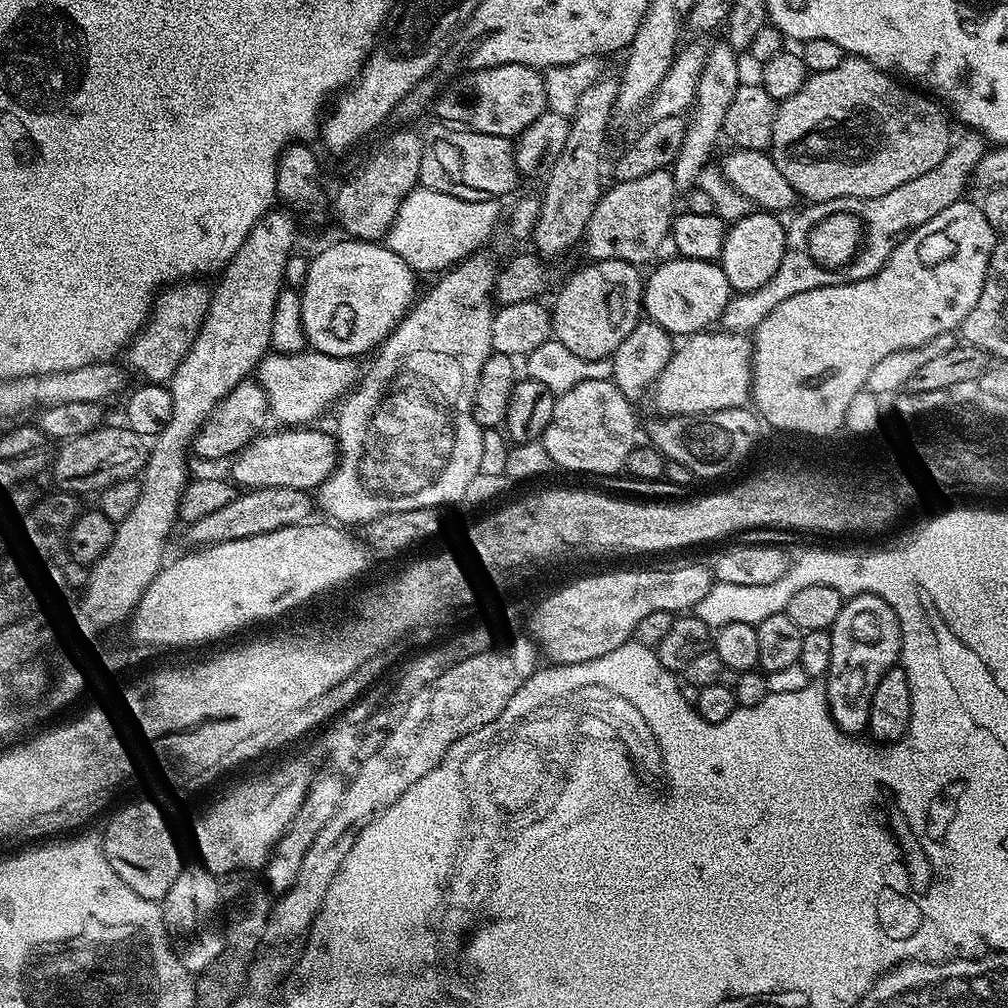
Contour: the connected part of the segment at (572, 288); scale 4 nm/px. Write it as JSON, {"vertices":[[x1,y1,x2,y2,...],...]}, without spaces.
{"vertices":[[597,260,595,262,585,263,585,265,585,268,578,269,577,272,561,286,560,293,556,296,556,305,551,305,552,336,558,342,562,342,562,346,566,346,566,350,570,350,573,354,578,354,578,358,586,358,587,360,606,360,616,355,618,346,622,346,622,342,626,342,626,338,633,332,642,319,644,280,642,279,641,269,630,262,622,262,621,260]]}

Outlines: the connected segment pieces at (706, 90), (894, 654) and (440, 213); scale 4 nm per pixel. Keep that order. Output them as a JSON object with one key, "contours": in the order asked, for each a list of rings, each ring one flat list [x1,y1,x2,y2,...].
{"contours":[[[720,38,718,40,719,41,716,45,713,43,708,49,708,57,706,58,704,65,702,66,702,74,698,78,698,82,696,83,696,94,694,97,694,103,691,105,690,108,690,113,692,112,692,117,690,115,687,117,686,127,684,129,684,137,682,138,682,146,678,150,676,161,674,161,670,166,670,171,672,174,672,187,677,193,680,194,686,194,691,188,697,187,697,180,699,178,699,175,702,174,704,168,710,164,710,161,712,160,712,151,715,150,716,143,718,143,719,140,722,140,722,137,724,136,724,119,726,118,726,110,730,110,730,102,734,98,734,94,736,93,736,91,740,89,740,85,742,83,742,77,740,77,741,57,735,51,733,51,733,49,730,47,730,45,728,45,727,41,724,38]],[[867,592,861,596,849,596,844,601,838,618,832,623,832,645,830,646,830,666,826,673,826,691,828,693,828,708,832,712,832,721,849,734,860,734,868,728,870,706,874,692,878,690,878,682,890,669,897,667,901,659,900,650,900,619,885,600]],[[418,186,404,200,390,226,386,237,386,247,393,257,399,258,407,267,418,274,451,269,453,266,469,259,488,239,500,220,500,208,495,199,463,200,454,194,442,194,433,188]]]}

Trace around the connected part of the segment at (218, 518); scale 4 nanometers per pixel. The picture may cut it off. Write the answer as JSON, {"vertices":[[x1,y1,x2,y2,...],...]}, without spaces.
{"vertices":[[266,487,243,491,219,510,214,510,198,522,187,527,189,538,197,545,207,546,222,541,234,541,238,538,254,537,282,529,290,525,307,523,313,516,316,502,313,495,303,488]]}

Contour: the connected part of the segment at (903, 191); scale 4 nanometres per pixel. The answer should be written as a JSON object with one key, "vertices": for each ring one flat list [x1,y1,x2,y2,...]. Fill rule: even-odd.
{"vertices":[[975,130,965,132,968,133,957,144,955,141,949,147,948,153,942,158,942,162,938,162,938,166,934,166,934,170,922,174,922,178,914,178,914,182,906,182,906,186,890,190,890,194,882,194,869,200,839,196,833,200,817,200,804,206,808,208,802,209,793,218,792,225,787,225,782,266,774,270,774,278,770,278,766,286,733,295,722,317,723,331,751,333,760,325,762,318,766,318,766,314,774,310,774,306,786,302,786,298,794,298,794,294,802,294,806,290,822,286,853,284,873,276,890,258,898,243,897,238,930,222,934,214,939,214,946,206,958,202,965,195,964,187,968,180,970,184,978,162,986,151,985,137],[844,212,858,224,852,236,856,243,856,253,853,256,848,256,848,244,844,241]]}

